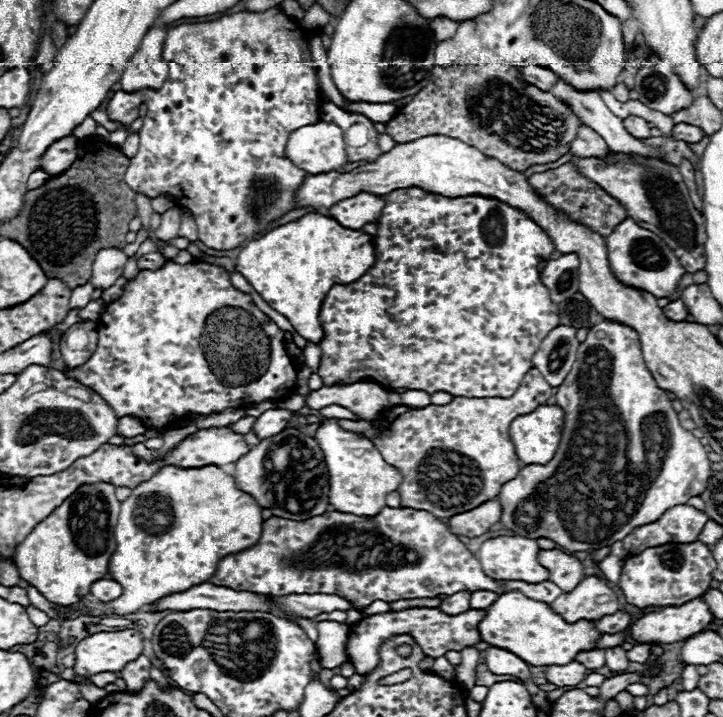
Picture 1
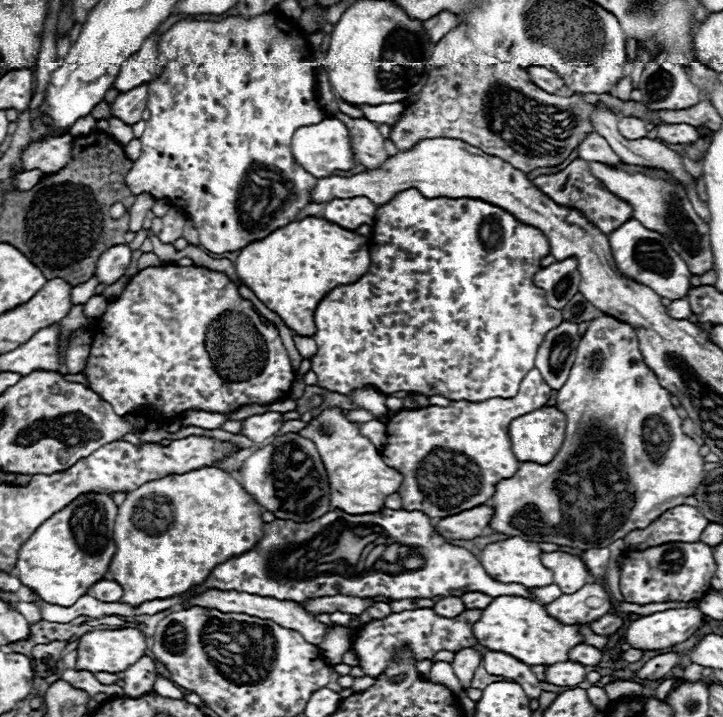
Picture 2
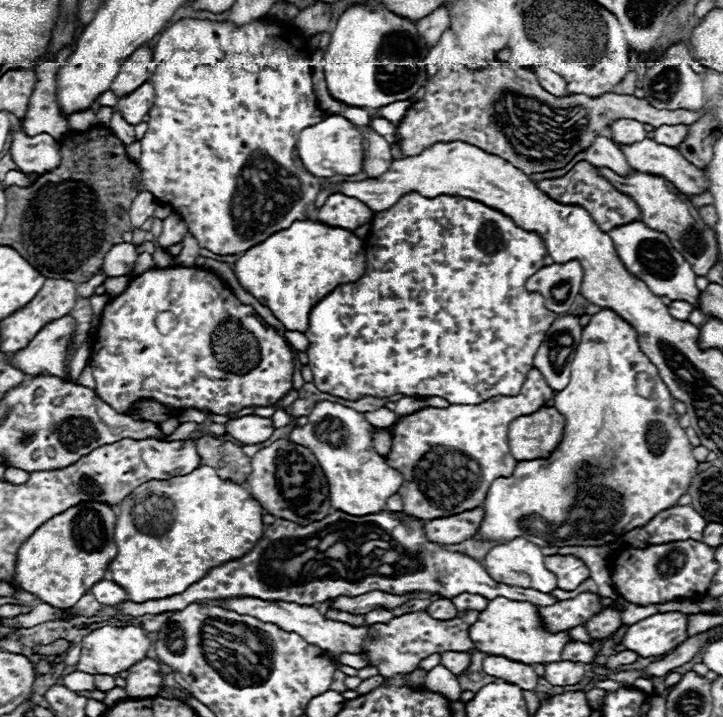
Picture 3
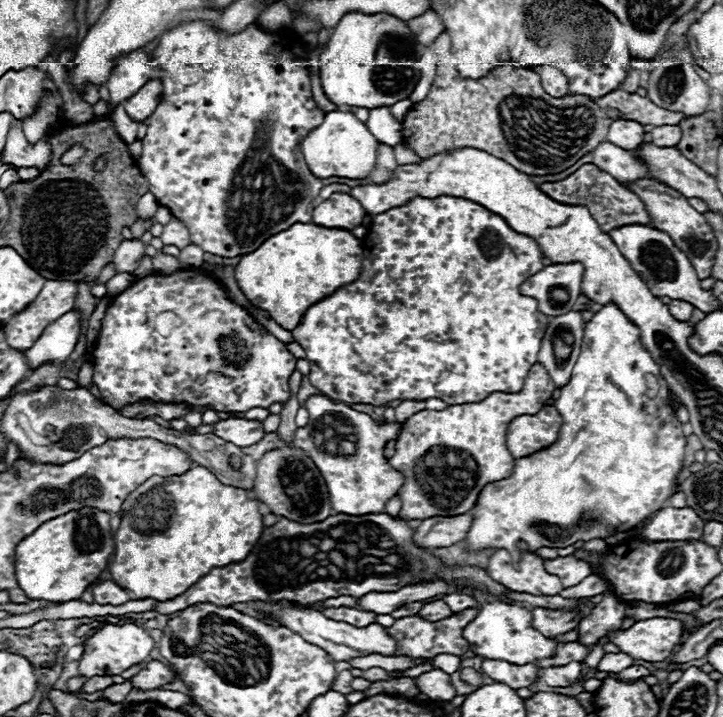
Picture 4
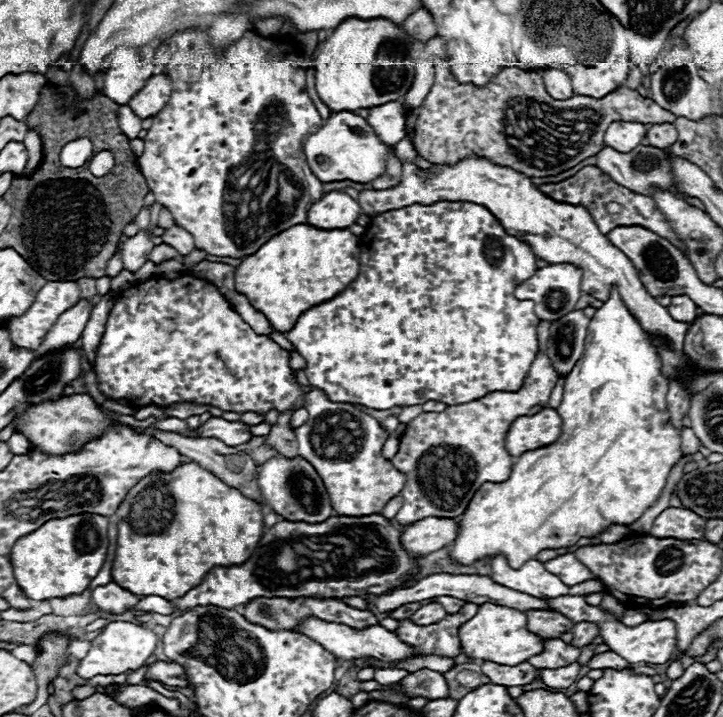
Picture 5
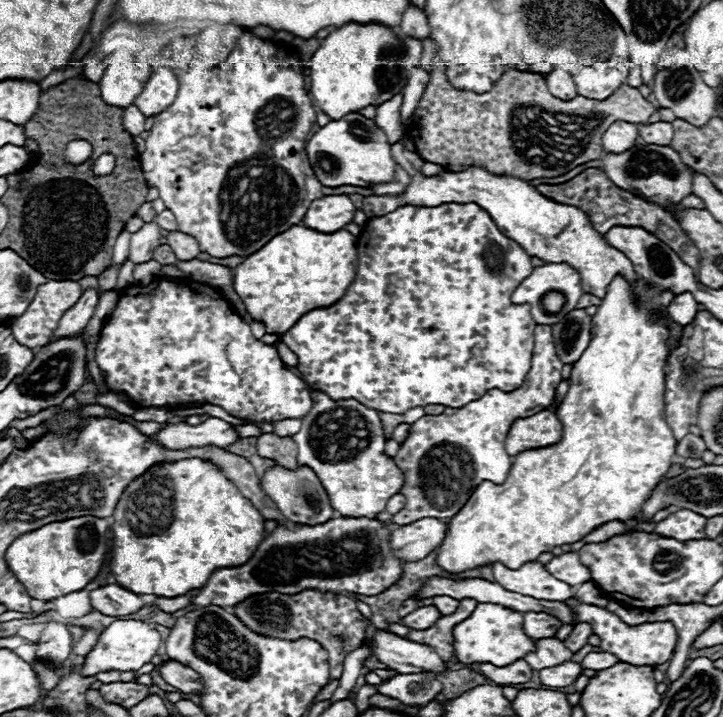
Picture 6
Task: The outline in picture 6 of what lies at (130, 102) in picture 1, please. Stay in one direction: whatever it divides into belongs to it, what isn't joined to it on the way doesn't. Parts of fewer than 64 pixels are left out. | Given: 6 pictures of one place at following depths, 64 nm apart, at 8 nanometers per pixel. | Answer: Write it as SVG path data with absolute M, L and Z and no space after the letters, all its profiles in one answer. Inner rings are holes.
M158 68L156 72L152 72L142 94L136 96L134 106L144 116L154 116L154 114L166 110L174 102L176 92L178 92L178 80L172 74L172 70Z

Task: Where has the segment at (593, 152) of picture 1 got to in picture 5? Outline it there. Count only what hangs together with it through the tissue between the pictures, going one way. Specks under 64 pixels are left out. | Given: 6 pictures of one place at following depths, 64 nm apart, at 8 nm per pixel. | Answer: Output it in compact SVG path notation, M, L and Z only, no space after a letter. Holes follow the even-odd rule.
M604 146L598 154L596 154L596 166L606 172L616 184L622 184L624 188L630 188L632 192L638 194L646 194L650 184L658 184L660 188L670 188L670 192L678 192L672 186L672 176L670 176L670 164L664 156L664 152L660 148L654 146L638 146L630 152L618 152L610 146Z

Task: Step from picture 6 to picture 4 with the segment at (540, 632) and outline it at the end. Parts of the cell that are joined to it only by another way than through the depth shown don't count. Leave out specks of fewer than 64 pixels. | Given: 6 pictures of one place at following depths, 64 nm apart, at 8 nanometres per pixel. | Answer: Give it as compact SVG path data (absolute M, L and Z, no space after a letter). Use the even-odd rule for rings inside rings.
M534 608L532 612L534 612L534 628L538 628L538 632L542 632L544 636L560 636L564 632L570 632L582 620L582 614L578 610L568 608L560 610Z

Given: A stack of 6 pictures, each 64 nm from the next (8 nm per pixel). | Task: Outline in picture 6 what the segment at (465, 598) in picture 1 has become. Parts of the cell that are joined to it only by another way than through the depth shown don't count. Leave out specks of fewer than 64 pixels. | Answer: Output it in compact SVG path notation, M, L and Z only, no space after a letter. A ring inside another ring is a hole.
M422 606L402 618L402 624L408 628L430 628L440 620L440 610L436 606Z

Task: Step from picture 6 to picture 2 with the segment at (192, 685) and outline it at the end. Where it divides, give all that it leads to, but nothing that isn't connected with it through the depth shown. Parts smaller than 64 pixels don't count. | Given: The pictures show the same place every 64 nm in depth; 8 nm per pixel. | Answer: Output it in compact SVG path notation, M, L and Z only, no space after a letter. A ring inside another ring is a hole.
M142 656L142 660L134 662L130 668L124 672L124 694L126 696L142 696L154 688L154 678L156 678L156 666L154 660L148 656Z

